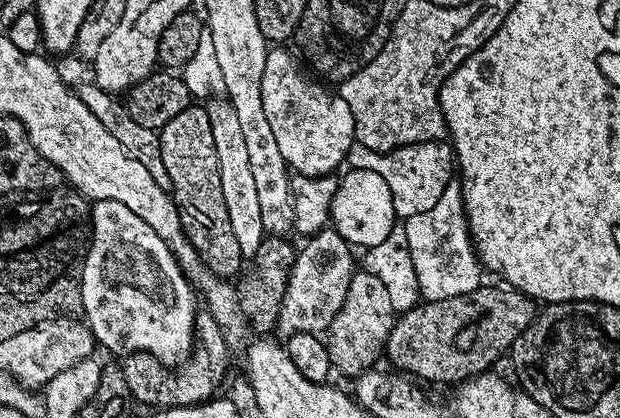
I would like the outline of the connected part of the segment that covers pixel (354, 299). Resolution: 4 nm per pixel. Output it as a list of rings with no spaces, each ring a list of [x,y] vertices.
[[[356,270],[350,280],[343,307],[325,332],[328,358],[333,369],[349,376],[349,379],[356,379],[359,374],[374,368],[378,364],[377,359],[384,354],[396,318],[397,313],[385,284],[367,270]]]

